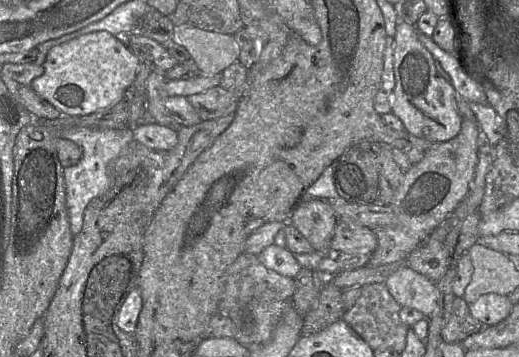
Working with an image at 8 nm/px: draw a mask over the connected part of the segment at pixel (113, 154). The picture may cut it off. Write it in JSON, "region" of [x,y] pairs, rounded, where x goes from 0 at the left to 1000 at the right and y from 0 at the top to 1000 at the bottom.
{"region":[[[141,356],[116,364],[114,387],[141,395],[158,420],[154,451],[143,465],[123,471],[121,479],[135,641],[145,661],[158,641],[162,591],[171,566],[216,527],[212,459],[227,440],[233,420],[260,389],[252,356],[235,361]]]}

